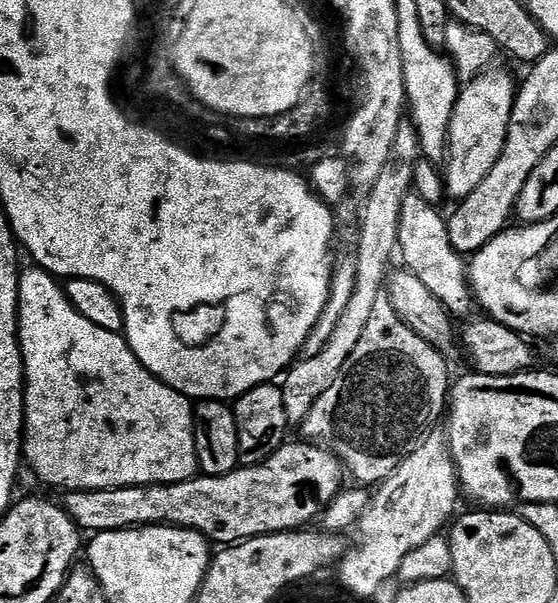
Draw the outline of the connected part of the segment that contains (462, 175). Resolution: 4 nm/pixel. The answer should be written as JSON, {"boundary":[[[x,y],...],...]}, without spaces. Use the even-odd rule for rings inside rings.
{"boundary":[[[491,66],[473,80],[465,81],[461,85],[458,99],[450,109],[450,134],[448,137],[448,151],[444,161],[444,179],[446,181],[446,194],[449,199],[459,202],[470,195],[480,186],[480,182],[488,176],[488,172],[496,164],[497,159],[504,150],[508,122],[512,114],[514,97],[516,95],[516,80],[513,80],[504,69]]]}

